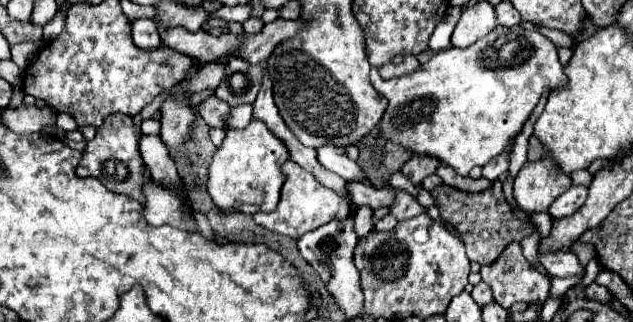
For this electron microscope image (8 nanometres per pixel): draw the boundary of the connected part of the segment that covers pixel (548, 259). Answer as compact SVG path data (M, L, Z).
M561 249L555 253L541 253L539 261L553 277L585 277L585 267L571 251Z

